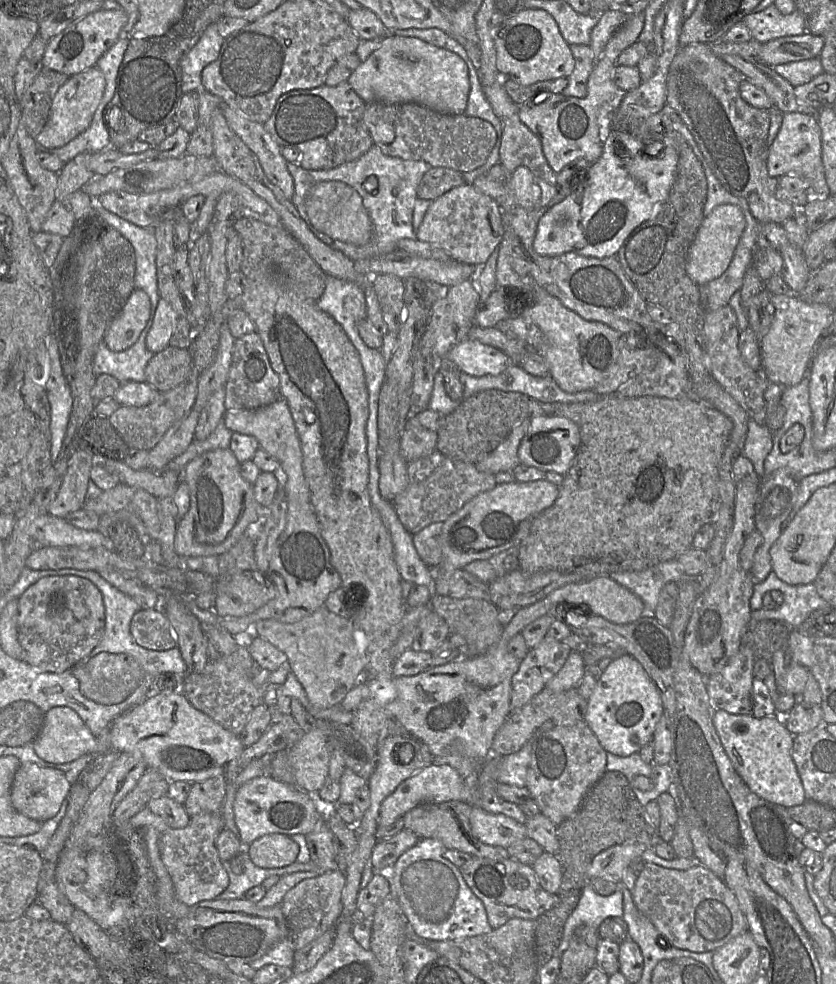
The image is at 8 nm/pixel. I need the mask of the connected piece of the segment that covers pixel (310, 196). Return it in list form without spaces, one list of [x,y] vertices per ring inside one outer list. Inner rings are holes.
[[[376,145],[358,159],[330,169],[308,170],[298,163],[288,163],[295,189],[291,201],[310,230],[331,248],[341,251],[353,261],[379,257],[394,252],[399,240],[416,238],[412,218],[417,190],[422,177],[431,167],[423,160],[404,160],[385,155]],[[370,176],[378,180],[374,191],[365,188]]]

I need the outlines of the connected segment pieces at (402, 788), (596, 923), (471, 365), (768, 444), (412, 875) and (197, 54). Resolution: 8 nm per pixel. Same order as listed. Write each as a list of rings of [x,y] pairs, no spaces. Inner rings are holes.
[[[430,765],[403,781],[382,802],[378,817],[378,828],[394,824],[408,811],[421,804],[440,804],[455,800],[470,803],[469,786],[466,785],[464,779],[454,768],[448,765]]]
[[[586,884],[574,911],[566,921],[563,940],[560,945],[560,954],[567,949],[574,931],[581,925],[598,928],[608,917],[623,916],[623,893],[622,889],[609,896],[597,894],[590,884]]]
[[[466,338],[454,345],[446,354],[461,372],[471,376],[496,376],[511,363],[500,349]]]
[[[749,419],[748,430],[741,453],[748,458],[756,474],[762,479],[764,476],[764,461],[773,446],[773,432],[766,424],[758,424]]]
[[[420,839],[387,872],[391,895],[421,938],[454,941],[491,933],[493,928],[488,922],[484,904],[468,887],[458,867],[444,857],[446,850],[436,839]]]
[[[217,23],[210,24],[198,43],[182,58],[182,91],[183,94],[204,90],[202,71],[217,60],[224,38],[218,31]]]

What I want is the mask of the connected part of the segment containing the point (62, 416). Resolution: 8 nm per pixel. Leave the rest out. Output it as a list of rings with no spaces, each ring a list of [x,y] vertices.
[[[68,383],[60,385],[55,390],[47,391],[47,398],[50,405],[50,456],[54,465],[61,451],[73,406],[73,398]]]

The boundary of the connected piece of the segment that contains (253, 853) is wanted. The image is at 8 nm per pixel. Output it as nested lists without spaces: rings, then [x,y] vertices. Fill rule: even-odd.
[[[267,834],[245,847],[253,864],[264,869],[287,867],[299,854],[299,846],[284,834]]]

